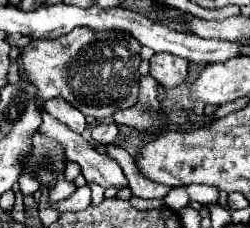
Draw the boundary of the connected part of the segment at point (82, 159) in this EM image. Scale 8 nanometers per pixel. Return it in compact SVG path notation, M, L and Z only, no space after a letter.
M42 112L42 126L38 128L38 132L48 134L48 138L56 138L58 142L62 142L66 150L66 158L82 166L82 174L88 182L96 182L102 188L128 186L122 168L108 154L100 154L82 134L68 130L48 112Z

